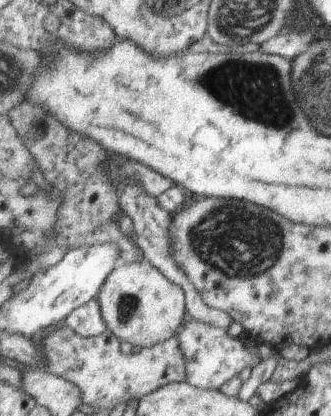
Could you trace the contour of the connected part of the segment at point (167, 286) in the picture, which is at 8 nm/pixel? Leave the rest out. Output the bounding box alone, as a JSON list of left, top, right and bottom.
[98,259,190,349]

